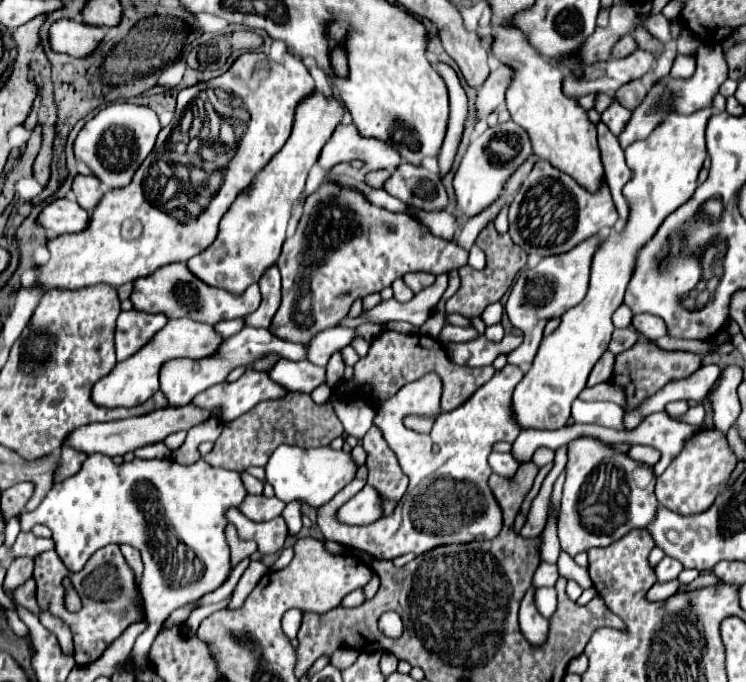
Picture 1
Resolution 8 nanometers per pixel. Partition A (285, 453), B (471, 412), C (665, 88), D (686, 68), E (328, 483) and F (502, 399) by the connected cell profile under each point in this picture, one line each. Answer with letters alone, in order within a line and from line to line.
A E
B F
C
D

